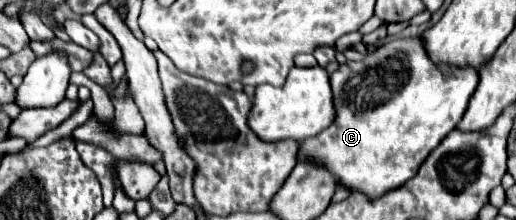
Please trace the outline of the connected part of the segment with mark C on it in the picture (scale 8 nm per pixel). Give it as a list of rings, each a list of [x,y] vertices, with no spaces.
[[[412,36],[378,46],[364,58],[364,62],[340,64],[340,68],[330,76],[330,82],[336,120],[318,136],[304,140],[298,158],[326,166],[340,176],[340,184],[350,190],[358,190],[370,198],[380,198],[414,178],[428,154],[458,126],[478,86],[478,70],[470,66],[456,68],[448,64],[434,64],[426,54],[422,38]]]

